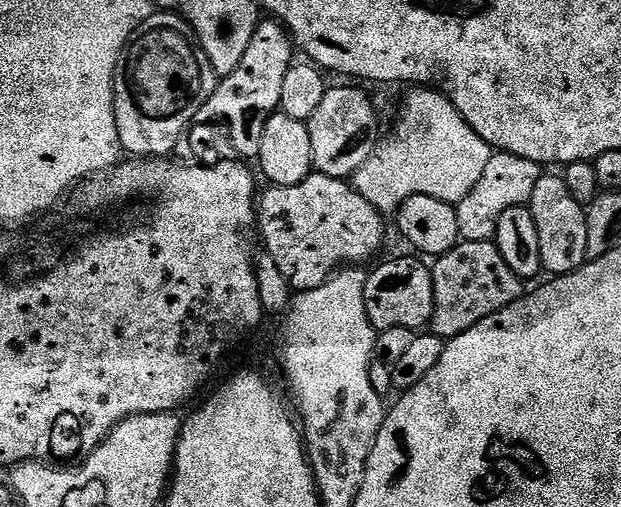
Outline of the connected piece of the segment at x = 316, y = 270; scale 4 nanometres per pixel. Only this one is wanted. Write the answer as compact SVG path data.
M311 172L300 184L291 186L270 186L261 191L260 201L256 206L256 226L262 229L262 242L265 253L276 260L276 268L284 272L295 291L320 288L339 270L351 264L362 264L365 258L370 258L382 246L383 215L360 196L349 181L324 176Z

